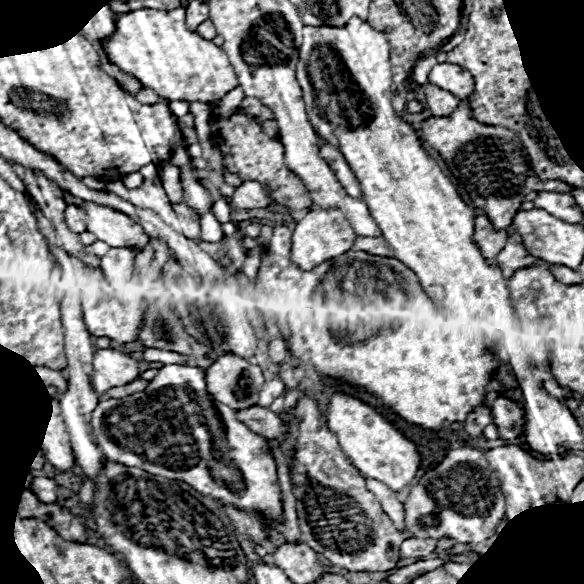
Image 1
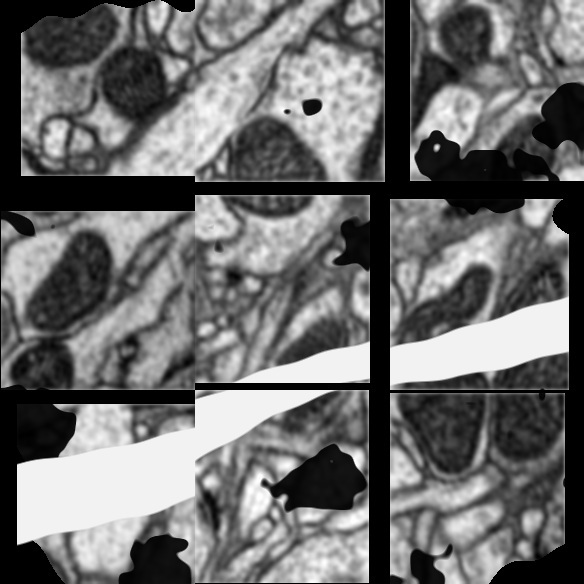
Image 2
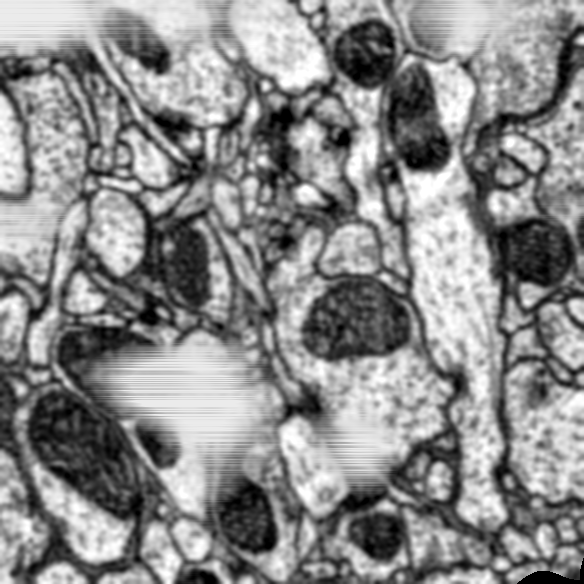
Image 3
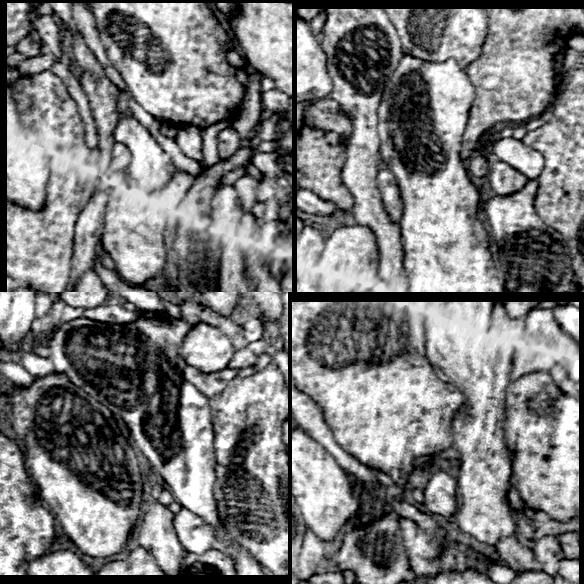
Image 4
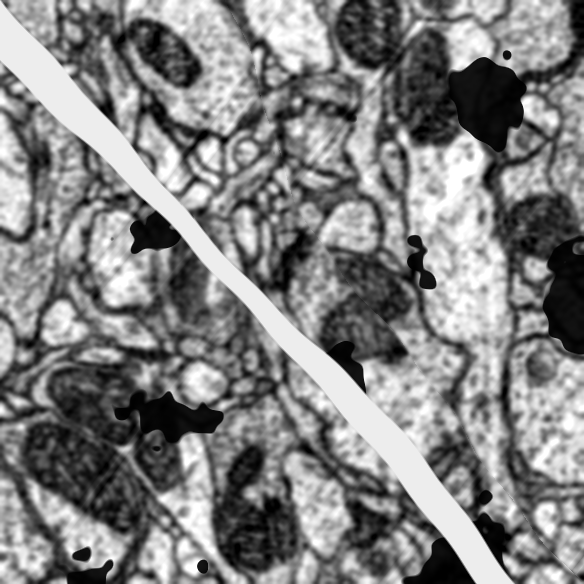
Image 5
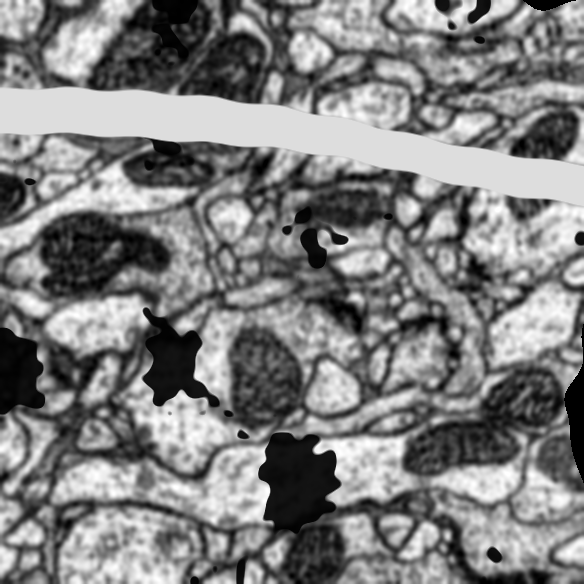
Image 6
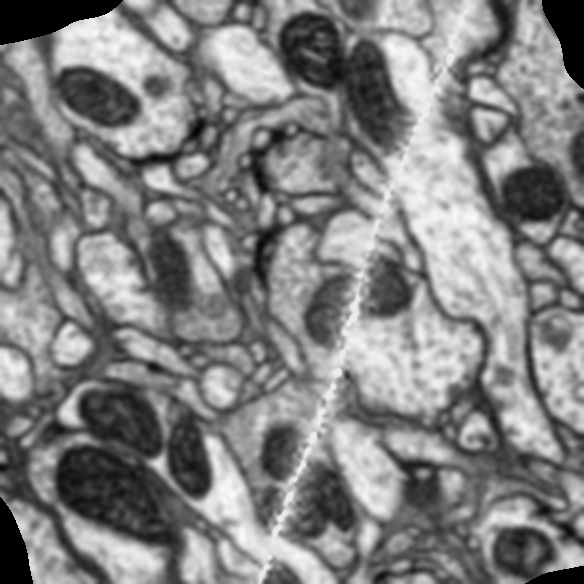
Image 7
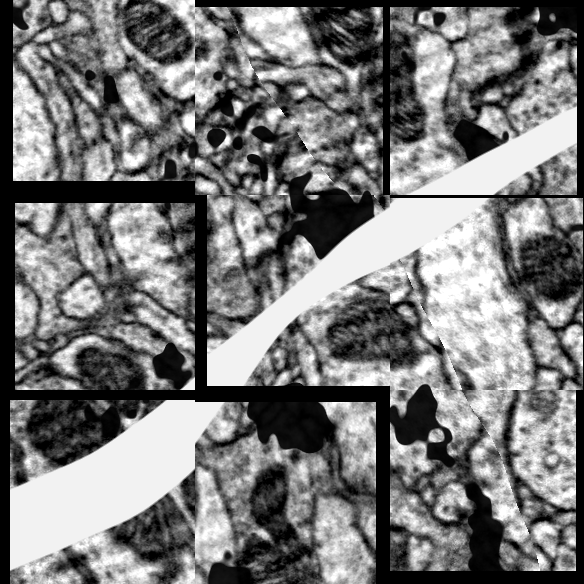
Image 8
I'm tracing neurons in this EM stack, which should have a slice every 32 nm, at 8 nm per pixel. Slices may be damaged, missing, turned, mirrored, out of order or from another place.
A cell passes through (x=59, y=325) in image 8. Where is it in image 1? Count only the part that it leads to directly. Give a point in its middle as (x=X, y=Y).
(x=24, y=318)

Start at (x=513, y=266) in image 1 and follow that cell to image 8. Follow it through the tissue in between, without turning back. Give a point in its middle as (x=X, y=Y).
(x=550, y=382)

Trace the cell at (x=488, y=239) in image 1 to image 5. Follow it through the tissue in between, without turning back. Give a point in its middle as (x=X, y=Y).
(x=522, y=294)

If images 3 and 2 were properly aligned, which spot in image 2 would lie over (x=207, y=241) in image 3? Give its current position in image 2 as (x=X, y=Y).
(x=278, y=355)

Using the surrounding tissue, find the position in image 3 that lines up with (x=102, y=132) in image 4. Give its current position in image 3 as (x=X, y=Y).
(x=104, y=132)

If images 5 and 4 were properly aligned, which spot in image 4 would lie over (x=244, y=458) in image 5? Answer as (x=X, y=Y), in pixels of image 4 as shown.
(x=247, y=428)

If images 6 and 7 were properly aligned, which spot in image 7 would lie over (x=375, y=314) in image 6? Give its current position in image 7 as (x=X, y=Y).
(x=259, y=221)

